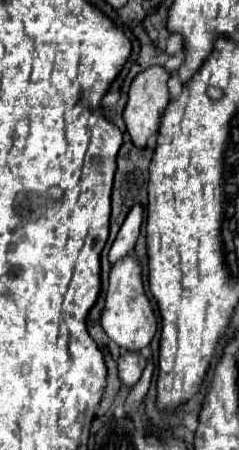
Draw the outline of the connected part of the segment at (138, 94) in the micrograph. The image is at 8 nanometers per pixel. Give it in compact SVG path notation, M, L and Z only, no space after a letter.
M152 65L138 73L130 85L124 121L134 145L138 147L146 147L150 135L160 127L162 113L170 101L168 79L170 71L166 67Z

